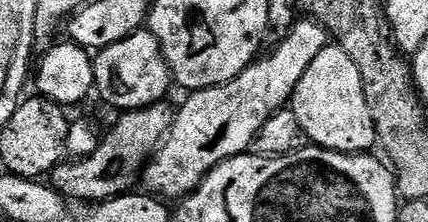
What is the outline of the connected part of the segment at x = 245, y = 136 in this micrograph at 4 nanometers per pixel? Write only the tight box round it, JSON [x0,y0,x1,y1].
[142,20,330,200]

